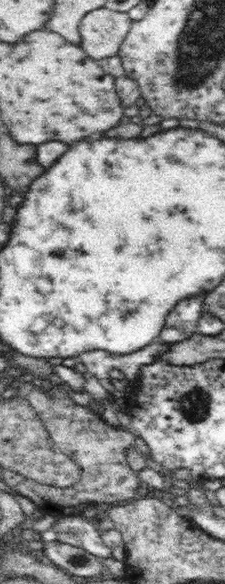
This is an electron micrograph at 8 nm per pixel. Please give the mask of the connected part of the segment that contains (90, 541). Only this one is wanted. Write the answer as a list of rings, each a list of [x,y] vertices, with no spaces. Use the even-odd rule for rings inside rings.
[[[78,513],[64,515],[64,520],[41,533],[40,541],[42,544],[50,541],[63,542],[88,551],[100,560],[111,559],[111,547],[103,544],[97,524],[97,520],[85,519]]]

